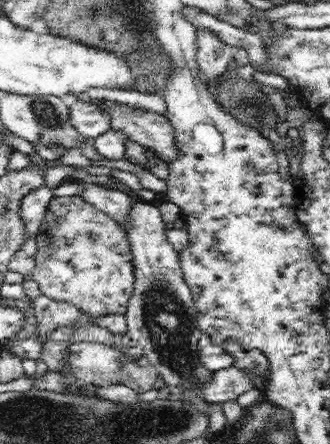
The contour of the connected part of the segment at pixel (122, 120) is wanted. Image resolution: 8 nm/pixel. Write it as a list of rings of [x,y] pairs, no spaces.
[[[85,93],[76,96],[70,94],[66,100],[96,105],[108,119],[110,129],[121,132],[123,136],[130,137],[130,140],[142,146],[158,149],[158,153],[162,153],[162,160],[166,162],[173,157],[173,130],[164,115],[156,114],[152,110],[133,108],[122,102],[112,102],[106,98],[92,100]]]

